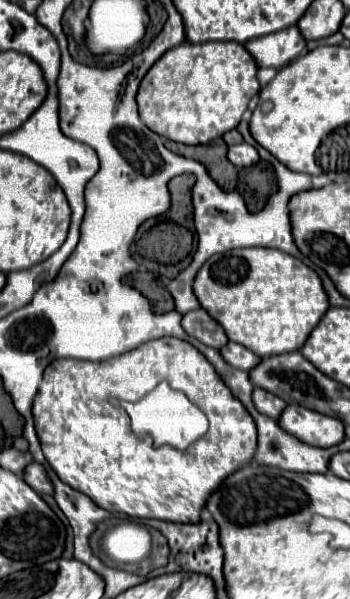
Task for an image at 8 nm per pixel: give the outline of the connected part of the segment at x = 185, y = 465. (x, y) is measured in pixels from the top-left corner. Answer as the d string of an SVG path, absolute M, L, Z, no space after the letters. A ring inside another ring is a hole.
M176 337L148 341L136 347L136 351L132 349L108 361L76 361L76 359L52 361L46 367L44 379L34 397L32 415L42 445L42 453L50 463L50 467L60 477L60 481L88 495L98 507L104 507L106 511L112 513L124 513L130 517L176 521L176 523L200 521L200 511L204 509L204 499L208 499L208 491L216 491L220 479L236 471L236 467L252 463L252 455L256 451L254 419L248 415L244 405L230 393L230 389L218 377L214 367L206 361L206 357L188 341ZM160 381L168 381L172 387L184 391L186 397L194 405L198 405L198 409L202 409L210 421L206 435L184 451L176 451L172 447L154 449L148 439L138 439L128 427L128 421L124 419L126 413L114 409L114 405L110 403L110 399L138 401L146 393L150 393Z

